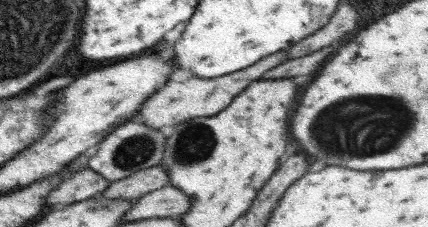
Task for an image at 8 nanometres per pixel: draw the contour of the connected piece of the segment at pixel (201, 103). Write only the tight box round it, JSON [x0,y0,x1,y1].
[133,49,288,131]

